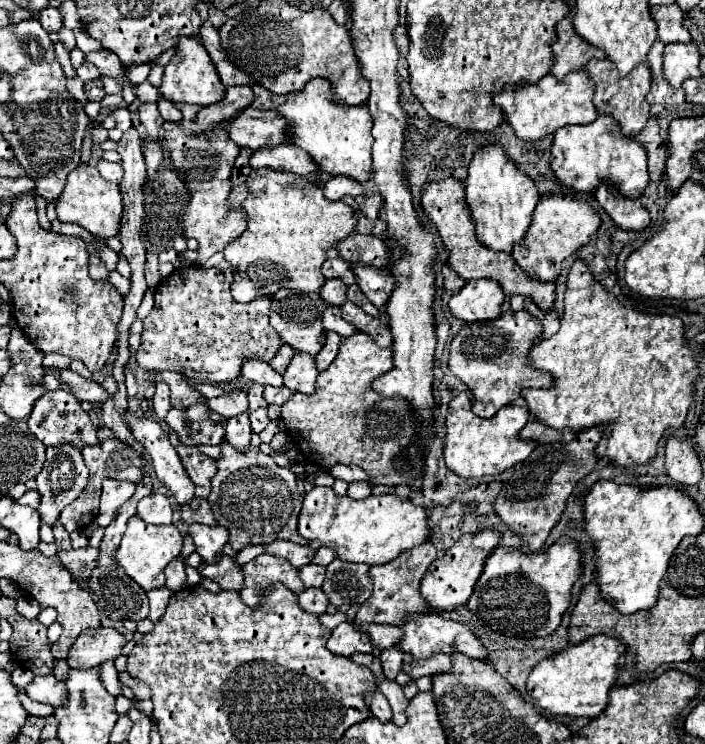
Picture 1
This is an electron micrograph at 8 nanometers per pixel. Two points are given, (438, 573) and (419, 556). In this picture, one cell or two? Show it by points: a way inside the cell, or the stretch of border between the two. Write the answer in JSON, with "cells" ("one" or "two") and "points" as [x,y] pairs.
{"cells":"two","points":[[437,558],[431,563],[429,570],[425,573],[420,584],[420,592],[426,599],[426,602],[431,607],[434,607],[434,610],[445,612]]}

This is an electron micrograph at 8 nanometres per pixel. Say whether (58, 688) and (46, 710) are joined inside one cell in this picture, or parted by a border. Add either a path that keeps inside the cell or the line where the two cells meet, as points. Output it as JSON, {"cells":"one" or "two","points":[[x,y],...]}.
{"cells":"two","points":[[26,693],[27,696],[29,696],[33,701],[51,705],[51,707],[55,708]]}

